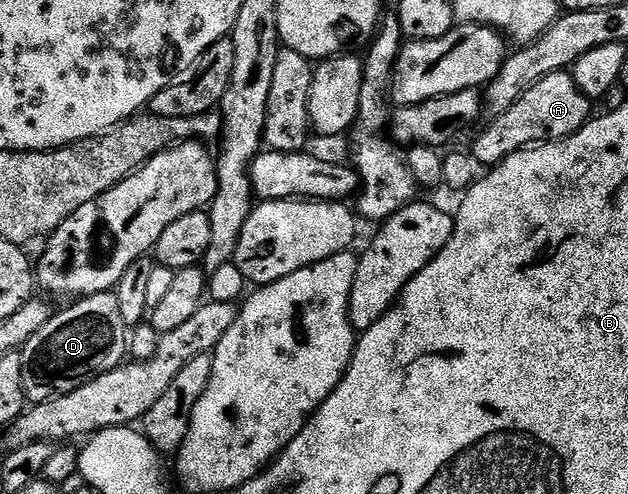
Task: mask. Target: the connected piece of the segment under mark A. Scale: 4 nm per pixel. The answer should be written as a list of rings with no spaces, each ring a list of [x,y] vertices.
[[[570,72],[545,75],[545,79],[529,87],[529,91],[525,91],[525,95],[521,95],[521,99],[517,99],[517,103],[513,103],[513,107],[505,111],[505,115],[490,122],[491,126],[475,141],[474,160],[480,166],[494,167],[509,155],[536,143],[561,141],[565,137],[571,137],[587,124],[592,116],[591,108],[592,102],[580,92]]]

